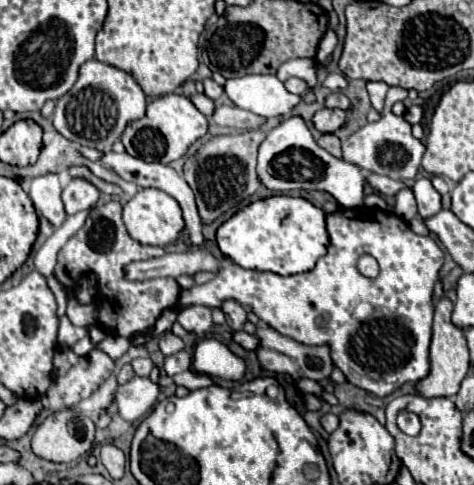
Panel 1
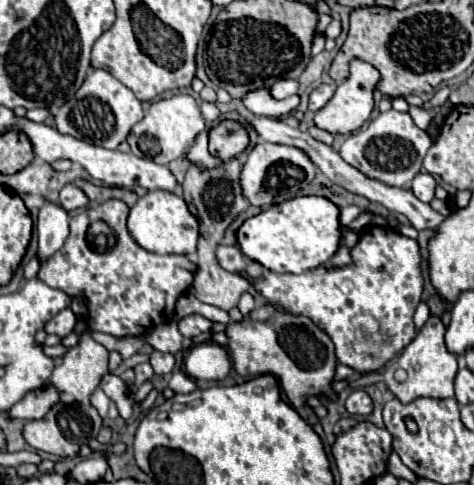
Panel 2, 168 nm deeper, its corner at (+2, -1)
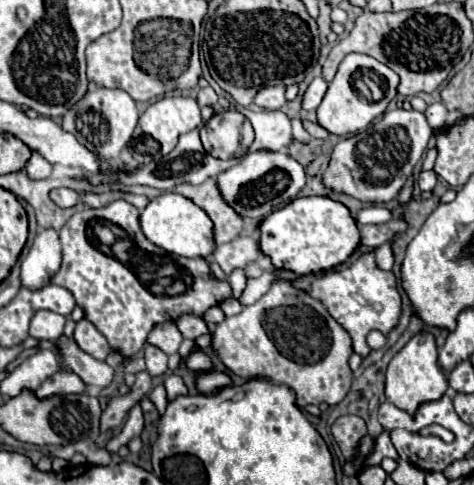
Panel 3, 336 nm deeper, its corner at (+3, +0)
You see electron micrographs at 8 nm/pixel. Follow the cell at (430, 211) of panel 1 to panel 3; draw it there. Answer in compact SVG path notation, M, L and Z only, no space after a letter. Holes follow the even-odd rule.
M430 170L430 172L420 172L420 176L418 176L418 186L420 186L422 192L434 190L434 186L436 186L436 174L434 174L434 170Z

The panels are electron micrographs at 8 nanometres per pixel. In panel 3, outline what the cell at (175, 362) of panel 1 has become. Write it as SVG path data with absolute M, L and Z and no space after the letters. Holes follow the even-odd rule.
M146 344L144 352L146 352L144 358L146 358L148 374L150 376L162 376L162 374L166 374L166 370L168 370L168 356L160 348L150 346L150 344Z

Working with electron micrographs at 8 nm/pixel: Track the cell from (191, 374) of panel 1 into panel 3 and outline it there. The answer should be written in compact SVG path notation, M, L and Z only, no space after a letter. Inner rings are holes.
M176 374L168 376L166 382L164 382L164 386L166 386L166 392L168 392L168 400L174 400L180 394L188 394L188 388L186 388L184 380L180 376L176 376Z

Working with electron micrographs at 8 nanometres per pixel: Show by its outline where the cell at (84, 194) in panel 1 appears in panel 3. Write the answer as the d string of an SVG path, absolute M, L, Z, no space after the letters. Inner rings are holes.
M58 188L50 192L50 198L60 206L60 208L72 208L78 204L78 194L72 188Z

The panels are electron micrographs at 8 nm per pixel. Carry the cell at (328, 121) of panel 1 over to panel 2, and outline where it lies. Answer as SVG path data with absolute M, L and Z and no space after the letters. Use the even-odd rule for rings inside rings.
M353 59L349 63L349 77L337 87L337 91L329 99L329 103L315 113L315 125L319 129L325 129L325 131L333 133L333 135L337 135L337 133L341 133L341 135L355 133L369 119L369 115L375 107L373 93L375 93L379 81L381 81L381 73L371 63L361 61L361 59Z

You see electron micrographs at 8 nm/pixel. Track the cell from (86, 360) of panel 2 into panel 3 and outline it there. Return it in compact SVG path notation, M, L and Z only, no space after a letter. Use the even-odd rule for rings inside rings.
M82 318L76 324L74 330L74 342L80 346L80 350L84 350L86 354L90 354L96 360L106 360L106 356L110 354L110 346L106 342L106 338L96 330L96 326L92 322L88 322L86 318Z

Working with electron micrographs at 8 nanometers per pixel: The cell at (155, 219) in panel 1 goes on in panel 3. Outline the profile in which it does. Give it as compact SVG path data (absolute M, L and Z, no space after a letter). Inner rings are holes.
M164 192L158 198L150 200L148 206L140 212L140 226L142 226L144 236L152 244L160 246L162 250L166 250L170 254L178 254L178 256L186 256L186 258L194 258L194 256L208 258L214 250L212 220L192 200L188 200L176 192Z

